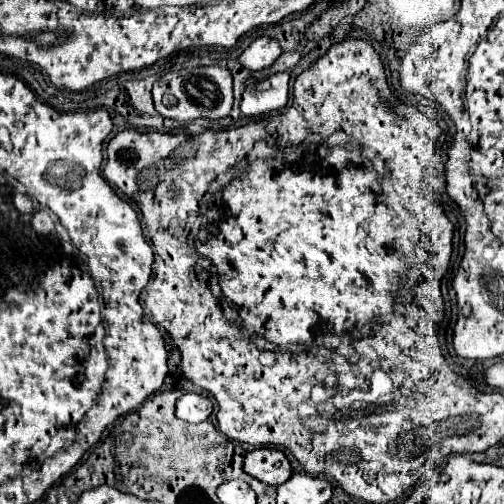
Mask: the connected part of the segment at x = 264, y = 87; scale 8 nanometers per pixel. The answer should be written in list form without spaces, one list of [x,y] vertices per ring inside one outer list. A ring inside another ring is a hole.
[[[275,74],[259,84],[247,86],[241,100],[241,112],[247,118],[257,118],[281,110],[289,100],[289,74]]]

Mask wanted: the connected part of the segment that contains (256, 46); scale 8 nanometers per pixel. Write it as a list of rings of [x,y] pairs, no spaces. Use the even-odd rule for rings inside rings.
[[[257,38],[241,56],[239,56],[239,62],[243,68],[247,70],[263,70],[267,66],[271,66],[279,56],[281,56],[281,48],[277,44],[277,40],[271,40],[271,38]]]

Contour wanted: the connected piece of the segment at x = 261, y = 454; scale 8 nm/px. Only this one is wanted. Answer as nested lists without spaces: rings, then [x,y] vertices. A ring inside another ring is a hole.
[[[261,448],[261,450],[247,452],[243,470],[249,476],[253,476],[269,486],[281,486],[293,474],[291,464],[285,458],[285,454],[281,450],[273,450],[273,448]],[[277,464],[279,464],[279,468],[277,468]]]

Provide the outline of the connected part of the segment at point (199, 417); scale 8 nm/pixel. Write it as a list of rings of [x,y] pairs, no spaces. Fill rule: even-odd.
[[[193,392],[181,396],[177,402],[177,410],[175,410],[177,418],[189,424],[199,424],[199,422],[209,420],[211,412],[213,412],[213,402],[207,396],[193,394]]]

